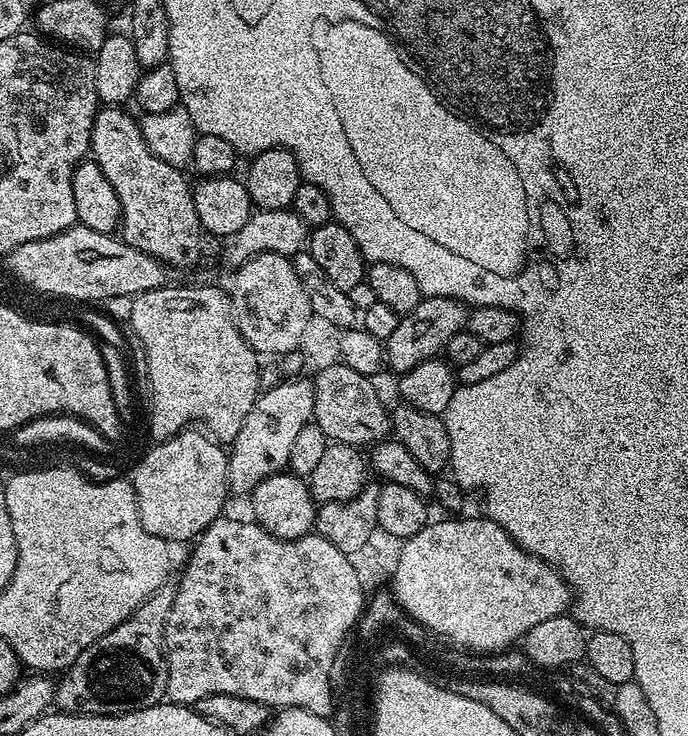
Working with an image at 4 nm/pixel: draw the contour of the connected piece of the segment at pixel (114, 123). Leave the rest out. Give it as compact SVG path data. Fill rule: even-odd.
M120 106L99 109L92 127L91 159L98 162L102 174L118 194L120 203L119 235L130 246L150 254L169 269L192 268L201 263L198 210L194 210L193 185L188 184L185 173L162 162L146 146L142 138L140 121L124 112Z

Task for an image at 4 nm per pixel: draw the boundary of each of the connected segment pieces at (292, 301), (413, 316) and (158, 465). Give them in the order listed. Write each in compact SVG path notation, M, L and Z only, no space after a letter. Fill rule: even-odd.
M263 252L235 269L233 276L236 277L230 287L232 317L246 343L264 358L279 358L297 351L302 330L313 315L310 298L306 298L306 286L302 286L291 259Z
M425 296L414 310L400 318L394 334L383 341L384 359L387 367L393 368L396 374L414 370L422 362L439 357L444 347L454 338L454 334L465 331L469 309L461 300L445 296Z
M185 430L151 446L130 473L142 526L169 542L195 541L225 511L224 499L230 496L228 453L200 430Z

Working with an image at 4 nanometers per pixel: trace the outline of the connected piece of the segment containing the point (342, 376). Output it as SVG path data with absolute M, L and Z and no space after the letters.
M342 362L317 371L314 386L314 410L312 420L318 425L329 441L353 446L375 445L385 439L390 432L390 412L384 409L380 396L371 379L358 370L350 370Z

